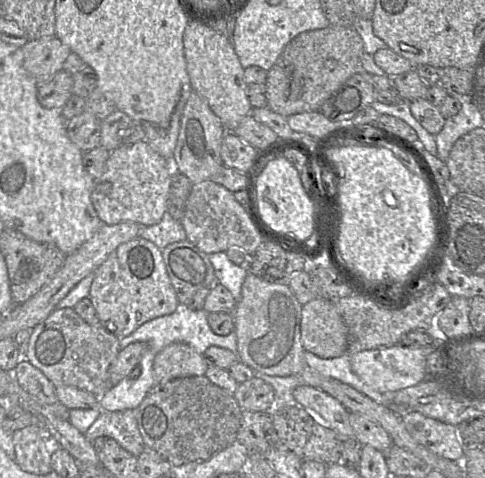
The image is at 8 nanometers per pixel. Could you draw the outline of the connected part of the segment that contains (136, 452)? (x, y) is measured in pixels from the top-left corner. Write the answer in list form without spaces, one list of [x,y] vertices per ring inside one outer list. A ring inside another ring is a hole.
[[[136,410],[102,411],[84,436],[90,442],[97,437],[110,437],[135,457],[139,457],[145,451],[137,426]]]

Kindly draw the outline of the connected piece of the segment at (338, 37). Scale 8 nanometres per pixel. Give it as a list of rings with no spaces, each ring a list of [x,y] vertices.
[[[328,26],[299,34],[285,46],[268,71],[265,82],[268,108],[285,118],[318,111],[348,78],[363,72],[363,53],[363,40],[354,27]]]

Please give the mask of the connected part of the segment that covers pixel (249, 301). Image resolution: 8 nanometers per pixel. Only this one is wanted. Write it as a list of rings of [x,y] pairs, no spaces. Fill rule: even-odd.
[[[248,273],[242,284],[241,297],[232,312],[239,361],[254,372],[268,376],[287,377],[301,373],[306,366],[300,333],[301,308],[288,284],[267,282]]]

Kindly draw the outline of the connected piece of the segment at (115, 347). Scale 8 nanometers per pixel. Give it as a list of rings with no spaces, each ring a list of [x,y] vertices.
[[[73,308],[55,309],[36,325],[24,359],[39,369],[54,386],[73,386],[96,397],[110,389],[109,367],[120,352],[119,339],[100,325],[89,325]]]

